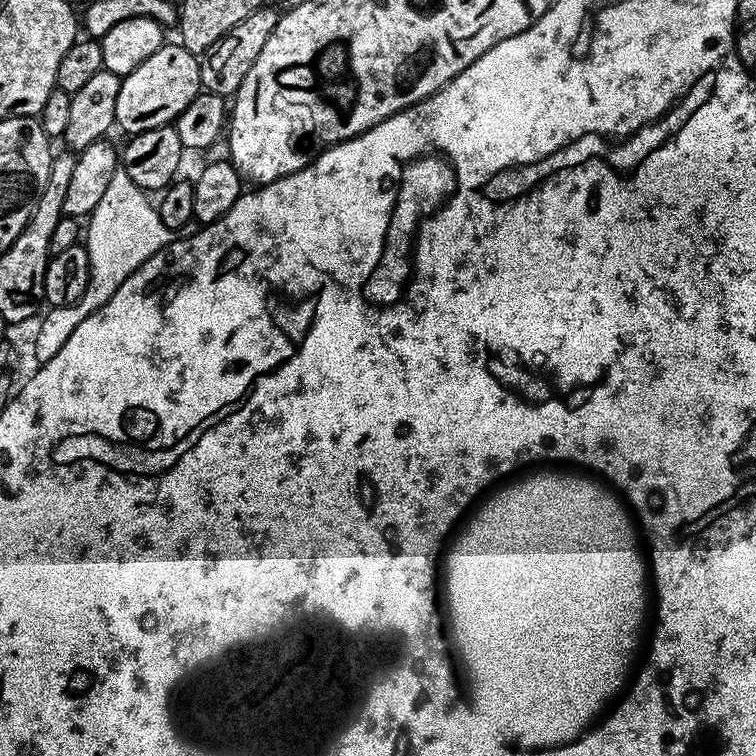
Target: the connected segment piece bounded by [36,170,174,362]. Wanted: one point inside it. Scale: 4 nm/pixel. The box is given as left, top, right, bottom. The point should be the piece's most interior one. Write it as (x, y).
(124, 230)

